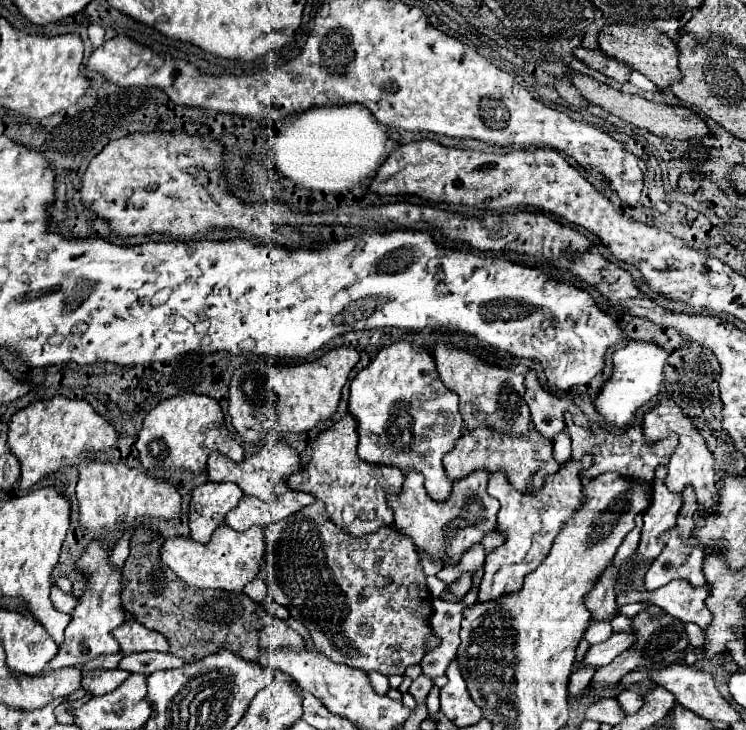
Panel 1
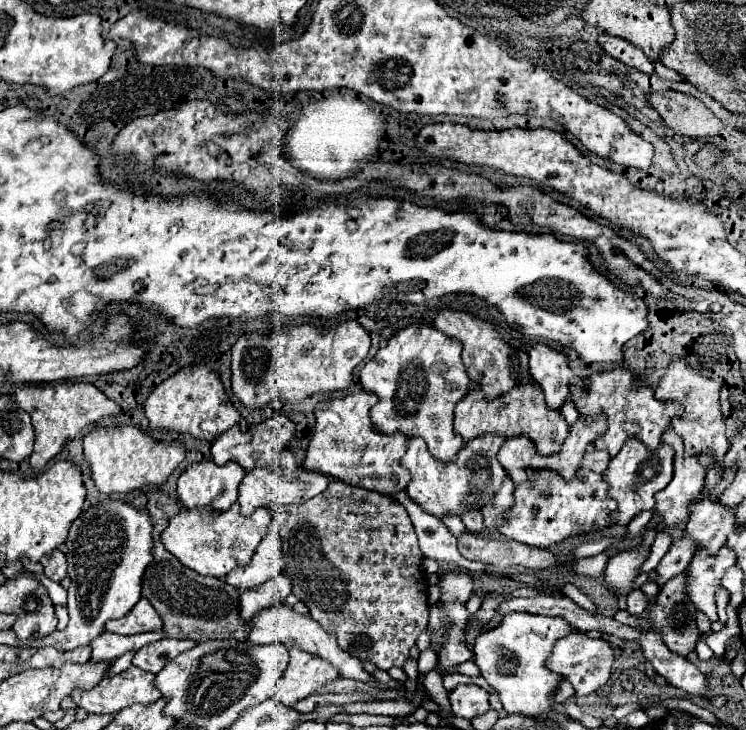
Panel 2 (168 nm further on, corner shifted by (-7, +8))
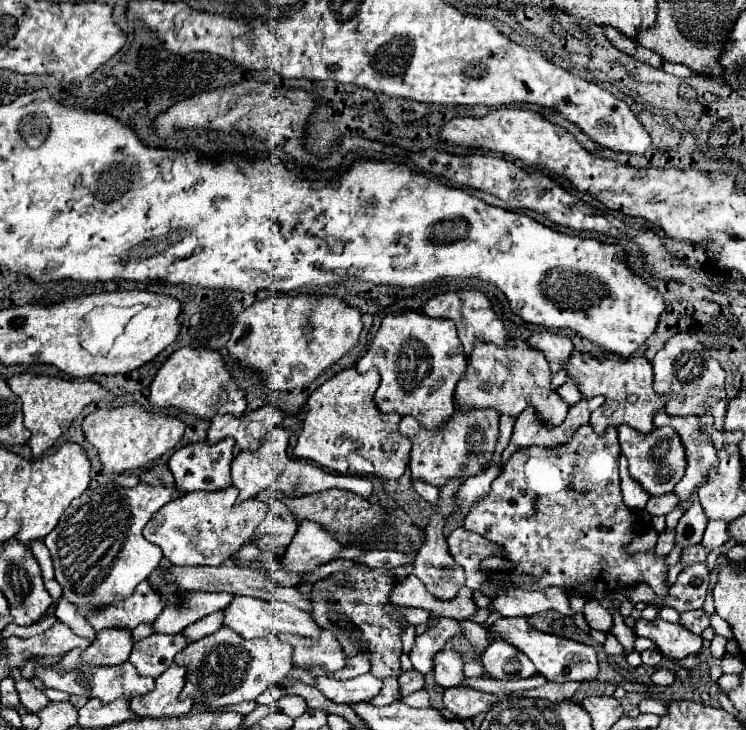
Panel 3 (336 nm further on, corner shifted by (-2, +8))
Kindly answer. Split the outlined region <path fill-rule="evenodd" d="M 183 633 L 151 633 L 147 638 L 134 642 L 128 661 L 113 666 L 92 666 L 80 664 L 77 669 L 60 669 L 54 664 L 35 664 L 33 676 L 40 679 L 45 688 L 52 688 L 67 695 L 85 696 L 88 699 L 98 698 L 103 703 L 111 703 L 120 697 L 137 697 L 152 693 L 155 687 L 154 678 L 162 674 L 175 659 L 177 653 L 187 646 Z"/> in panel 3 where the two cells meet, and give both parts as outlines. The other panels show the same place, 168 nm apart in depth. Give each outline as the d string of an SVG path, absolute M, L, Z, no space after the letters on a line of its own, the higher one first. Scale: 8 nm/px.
M151 633L147 638L134 642L128 661L143 676L157 678L173 664L176 654L187 643L183 633Z
M129 661L113 666L80 664L73 670L60 669L54 664L35 664L32 677L40 679L45 688L52 688L67 695L85 696L88 699L98 698L103 703L111 703L120 697L133 699L133 697L152 693L155 687L154 678L137 672Z

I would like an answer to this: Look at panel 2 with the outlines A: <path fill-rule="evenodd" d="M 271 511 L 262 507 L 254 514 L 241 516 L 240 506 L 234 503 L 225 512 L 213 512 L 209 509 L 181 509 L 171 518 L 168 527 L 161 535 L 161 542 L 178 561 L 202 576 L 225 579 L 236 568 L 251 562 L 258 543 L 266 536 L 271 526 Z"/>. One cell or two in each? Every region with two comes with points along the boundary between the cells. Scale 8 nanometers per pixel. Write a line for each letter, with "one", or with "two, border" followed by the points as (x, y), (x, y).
A: one

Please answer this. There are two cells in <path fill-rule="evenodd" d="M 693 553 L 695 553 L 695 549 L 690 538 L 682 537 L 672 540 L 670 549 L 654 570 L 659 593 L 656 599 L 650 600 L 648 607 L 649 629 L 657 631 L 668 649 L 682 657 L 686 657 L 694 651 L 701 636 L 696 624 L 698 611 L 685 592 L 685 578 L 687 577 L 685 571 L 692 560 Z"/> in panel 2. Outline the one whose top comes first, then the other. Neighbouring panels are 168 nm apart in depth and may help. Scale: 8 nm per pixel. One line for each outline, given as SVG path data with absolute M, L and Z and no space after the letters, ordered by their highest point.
M682 537L672 540L670 549L654 570L658 589L664 588L668 580L686 571L692 560L693 553L695 553L695 549L690 538Z
M686 572L677 574L666 582L664 588L659 589L656 599L650 600L647 617L649 629L657 631L668 649L682 657L686 657L694 651L701 636L696 624L698 611L685 592L686 577Z

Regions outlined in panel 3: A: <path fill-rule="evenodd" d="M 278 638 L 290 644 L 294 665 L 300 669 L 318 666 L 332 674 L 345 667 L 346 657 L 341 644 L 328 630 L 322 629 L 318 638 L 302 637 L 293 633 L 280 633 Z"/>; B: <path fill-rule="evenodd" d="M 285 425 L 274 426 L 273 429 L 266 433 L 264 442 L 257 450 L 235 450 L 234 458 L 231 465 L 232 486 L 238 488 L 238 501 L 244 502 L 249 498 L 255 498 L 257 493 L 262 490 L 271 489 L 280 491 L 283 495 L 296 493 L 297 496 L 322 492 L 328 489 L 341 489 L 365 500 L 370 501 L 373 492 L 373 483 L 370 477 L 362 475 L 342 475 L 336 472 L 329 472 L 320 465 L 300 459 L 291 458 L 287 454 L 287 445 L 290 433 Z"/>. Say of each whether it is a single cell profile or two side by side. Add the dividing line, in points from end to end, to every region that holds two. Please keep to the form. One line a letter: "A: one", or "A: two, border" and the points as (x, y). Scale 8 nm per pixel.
A: one
B: one

